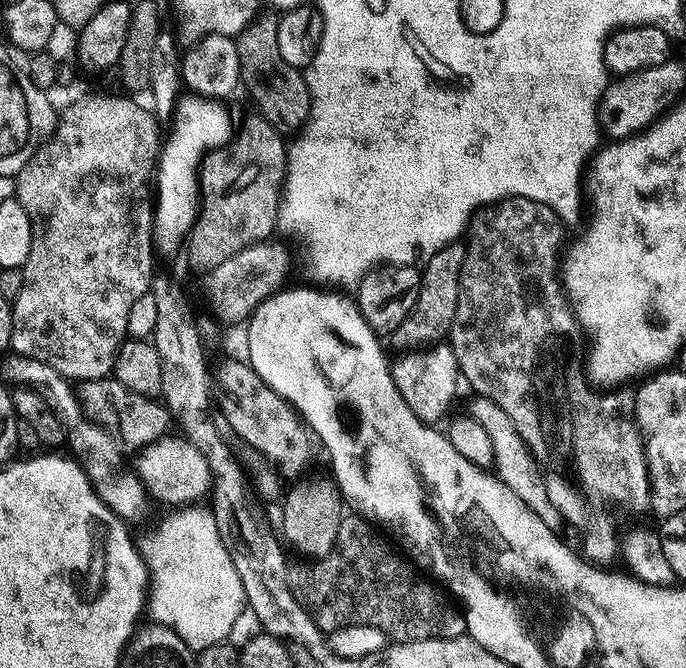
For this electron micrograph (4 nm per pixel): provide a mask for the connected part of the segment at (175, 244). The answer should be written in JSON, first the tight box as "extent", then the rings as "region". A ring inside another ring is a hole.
{"extent":[154,94,228,252],"region":[[[195,94],[187,97],[189,100],[181,99],[176,105],[174,114],[174,125],[176,129],[172,132],[172,152],[168,150],[161,151],[158,157],[158,171],[154,176],[154,192],[160,195],[160,201],[155,201],[154,204],[154,224],[158,231],[155,233],[154,240],[164,252],[181,251],[182,243],[189,235],[193,224],[195,223],[196,213],[198,211],[198,201],[200,199],[200,161],[204,159],[209,151],[210,143],[208,144],[208,136],[212,140],[216,140],[219,136],[227,137],[228,124],[220,117],[221,105],[216,102],[209,103],[203,96]]]}

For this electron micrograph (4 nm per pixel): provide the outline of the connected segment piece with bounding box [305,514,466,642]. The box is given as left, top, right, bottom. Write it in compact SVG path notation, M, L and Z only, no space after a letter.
M359 514L351 515L345 515L338 526L340 544L334 542L330 550L332 560L324 568L316 568L316 580L305 584L308 590L305 608L321 631L331 634L346 626L374 626L374 630L382 630L392 642L465 635L461 609L431 579L415 576L407 564L409 561L391 552L369 521Z

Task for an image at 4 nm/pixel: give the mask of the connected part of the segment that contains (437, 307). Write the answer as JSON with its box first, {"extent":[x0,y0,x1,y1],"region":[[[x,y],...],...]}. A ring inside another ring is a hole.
{"extent":[390,242,465,350],"region":[[[453,242],[438,249],[433,256],[423,261],[420,272],[420,289],[416,294],[416,305],[409,310],[408,316],[390,335],[390,340],[400,346],[399,349],[410,350],[429,342],[437,341],[449,331],[454,322],[454,310],[458,302],[458,286],[462,274],[465,245]]]}

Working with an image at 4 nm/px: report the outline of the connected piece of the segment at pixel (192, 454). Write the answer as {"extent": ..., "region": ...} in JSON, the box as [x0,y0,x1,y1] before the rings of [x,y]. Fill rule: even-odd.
{"extent":[134,438,213,506],"region":[[[165,438],[146,447],[136,457],[134,470],[153,501],[161,500],[172,506],[192,506],[195,500],[207,497],[213,491],[211,466],[201,452],[185,438]]]}

